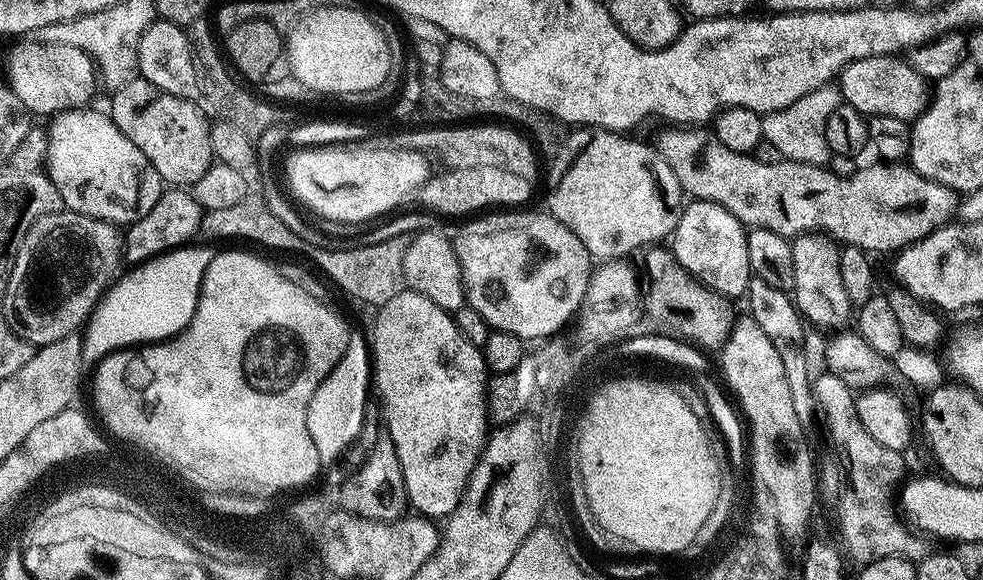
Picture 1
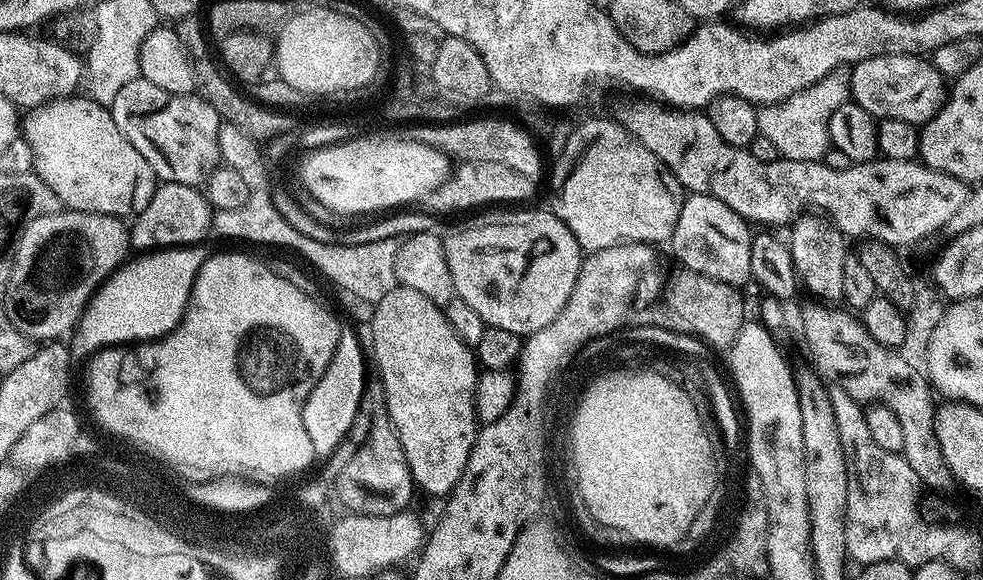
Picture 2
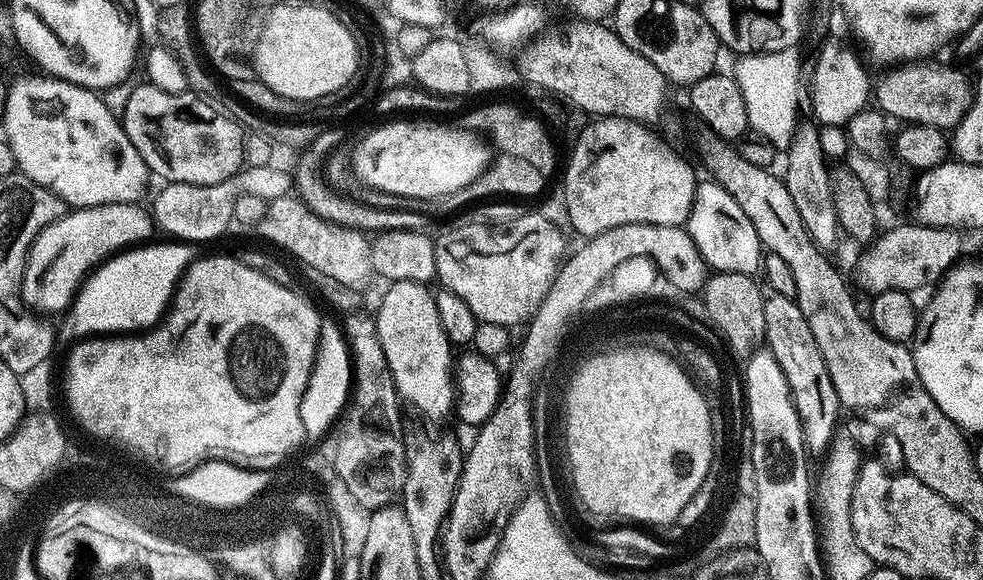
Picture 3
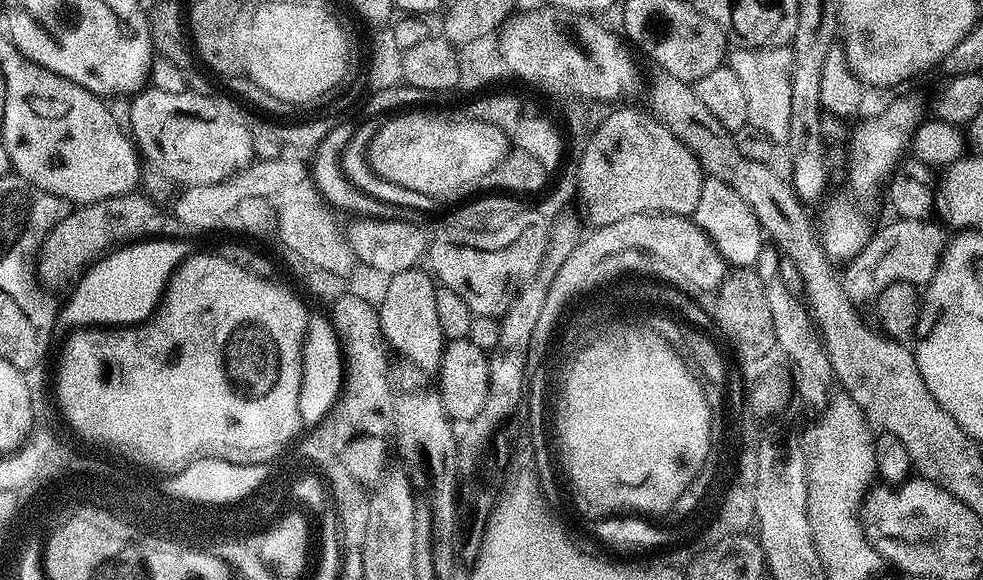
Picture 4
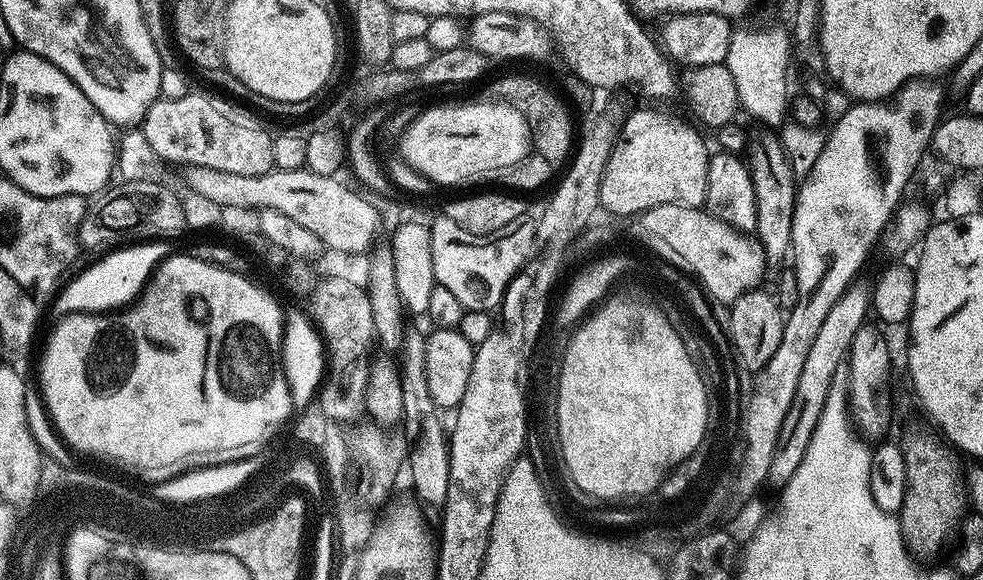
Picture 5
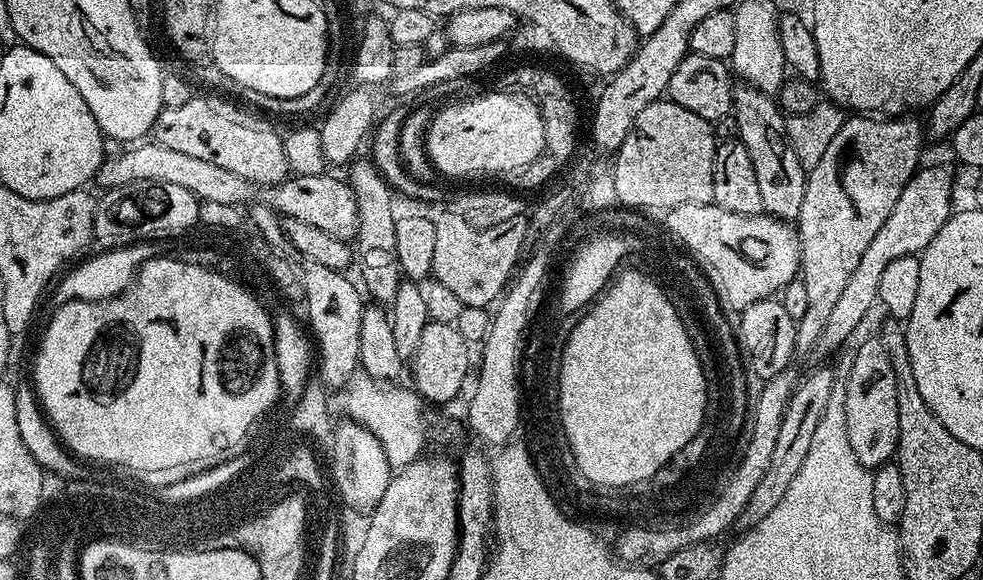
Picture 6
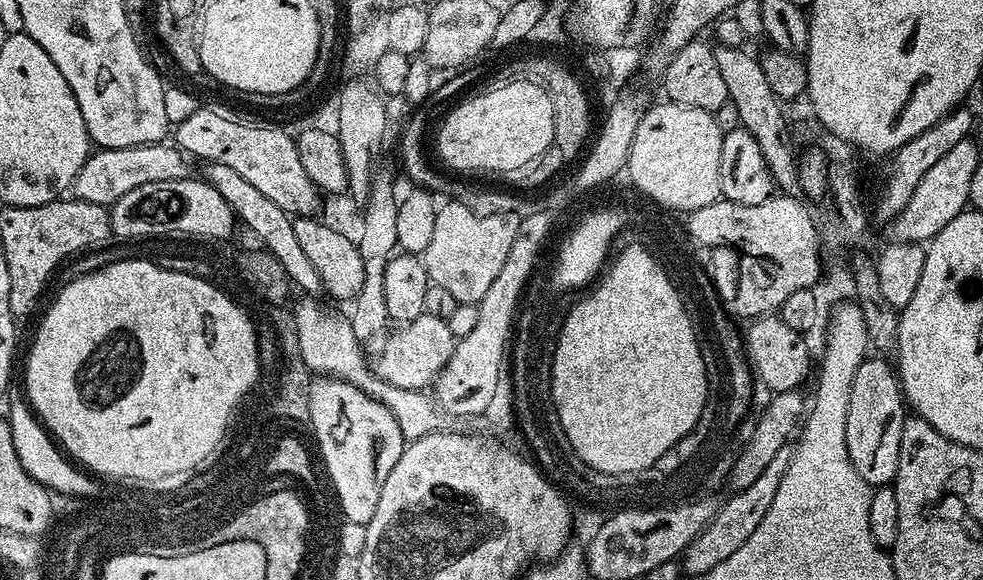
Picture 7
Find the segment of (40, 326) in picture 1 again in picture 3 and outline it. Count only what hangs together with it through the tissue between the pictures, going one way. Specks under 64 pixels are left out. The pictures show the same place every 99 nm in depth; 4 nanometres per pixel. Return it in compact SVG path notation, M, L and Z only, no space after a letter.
M139 203L134 204L103 204L102 206L90 206L89 208L77 208L75 210L65 211L62 218L58 218L50 226L46 226L40 233L32 240L32 245L28 247L28 257L24 260L24 273L20 278L20 291L18 293L19 299L24 300L24 304L36 314L48 314L44 312L58 312L58 314L64 314L68 311L69 305L76 297L76 293L81 288L81 284L85 281L90 272L97 269L103 262L133 246L143 245L145 242L151 241L154 235L154 225L150 217L150 212L147 207L141 206Z

